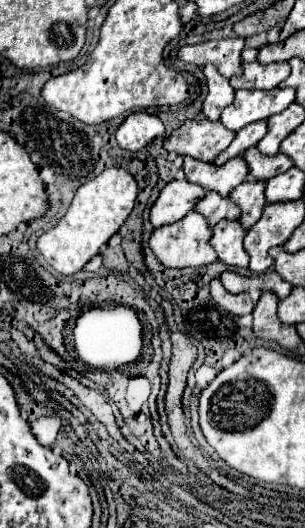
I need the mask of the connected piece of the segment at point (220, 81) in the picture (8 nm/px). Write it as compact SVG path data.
M212 64L204 66L204 76L206 76L206 82L208 82L208 96L204 100L202 114L210 120L218 120L222 108L232 104L234 88L230 86L230 80L226 76L222 76L216 70L216 66L212 66Z

